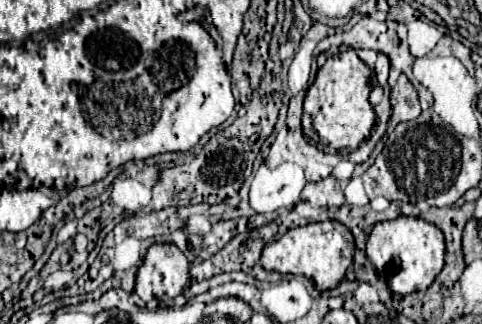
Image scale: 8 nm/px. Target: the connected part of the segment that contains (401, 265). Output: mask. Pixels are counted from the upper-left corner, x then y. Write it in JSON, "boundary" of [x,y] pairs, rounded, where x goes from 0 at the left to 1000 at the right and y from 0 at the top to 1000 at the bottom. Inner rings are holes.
{"boundary":[[[830,667],[805,685],[784,685],[772,704],[759,741],[759,790],[817,907],[846,914],[867,895],[888,895],[905,852],[917,840],[925,741],[917,710],[900,691],[859,667]]]}

